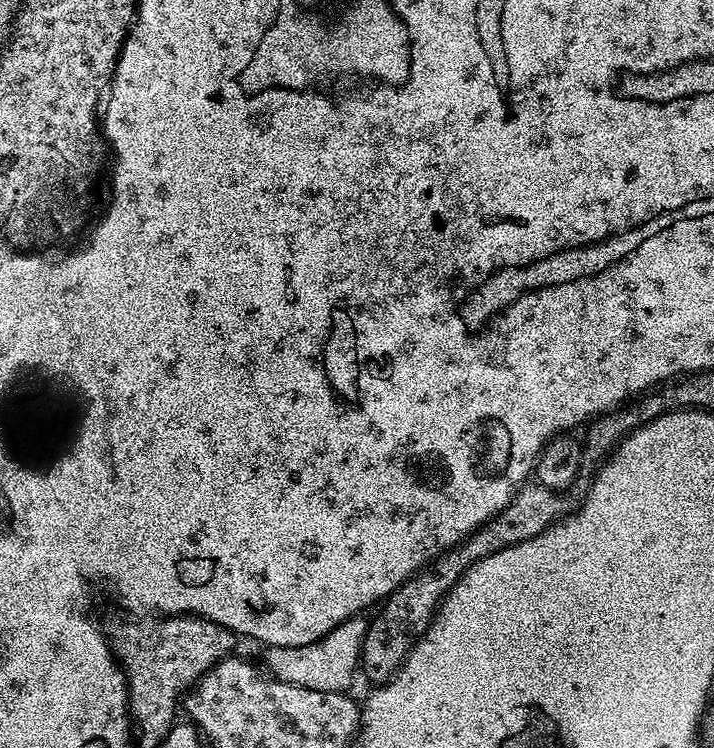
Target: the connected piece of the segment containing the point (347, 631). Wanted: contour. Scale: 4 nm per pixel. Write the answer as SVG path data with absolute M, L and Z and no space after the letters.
M365 615L351 616L343 620L334 630L322 638L304 646L268 648L266 653L267 671L277 680L303 689L341 692L348 689L354 674L360 666L360 652L369 619Z

